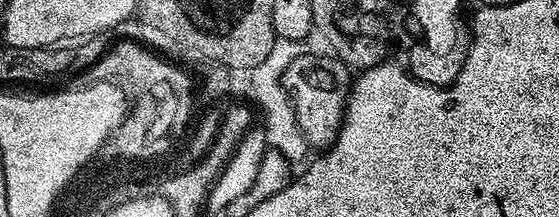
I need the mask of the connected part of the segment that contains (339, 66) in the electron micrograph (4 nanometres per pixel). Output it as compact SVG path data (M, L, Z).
M313 54L296 56L284 72L283 79L284 88L293 104L299 130L305 135L308 143L314 149L317 147L317 150L324 150L337 140L345 117L345 101L349 99L351 87L348 66L341 58L329 56L313 56Z

